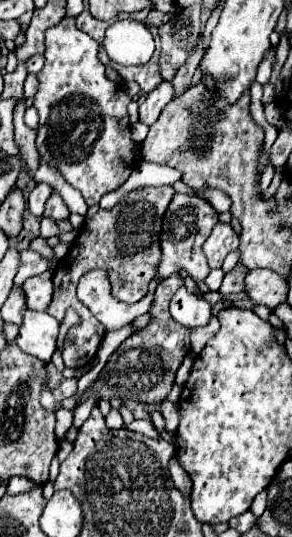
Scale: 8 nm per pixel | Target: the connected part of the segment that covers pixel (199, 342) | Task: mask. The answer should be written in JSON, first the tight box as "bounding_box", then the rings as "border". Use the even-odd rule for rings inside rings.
{"bounding_box":[191,317,219,355],"border":[[[213,317],[207,325],[203,327],[197,327],[197,329],[191,329],[191,349],[195,355],[199,355],[203,351],[203,347],[207,345],[207,341],[215,335],[215,331],[219,329],[219,321],[217,317]]]}

